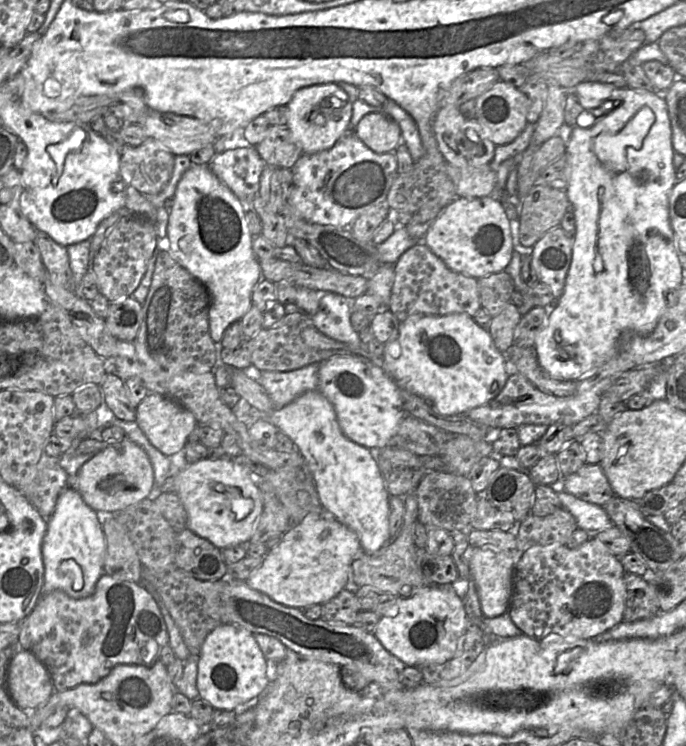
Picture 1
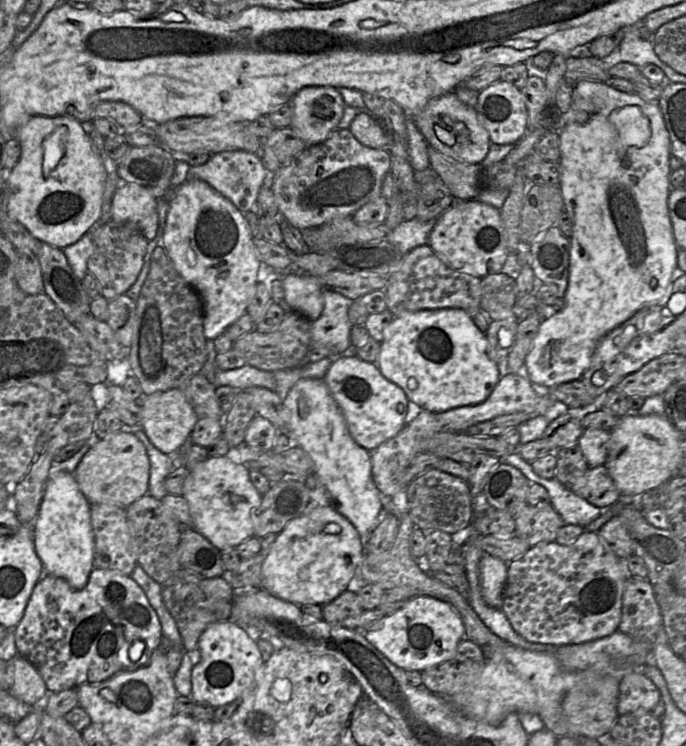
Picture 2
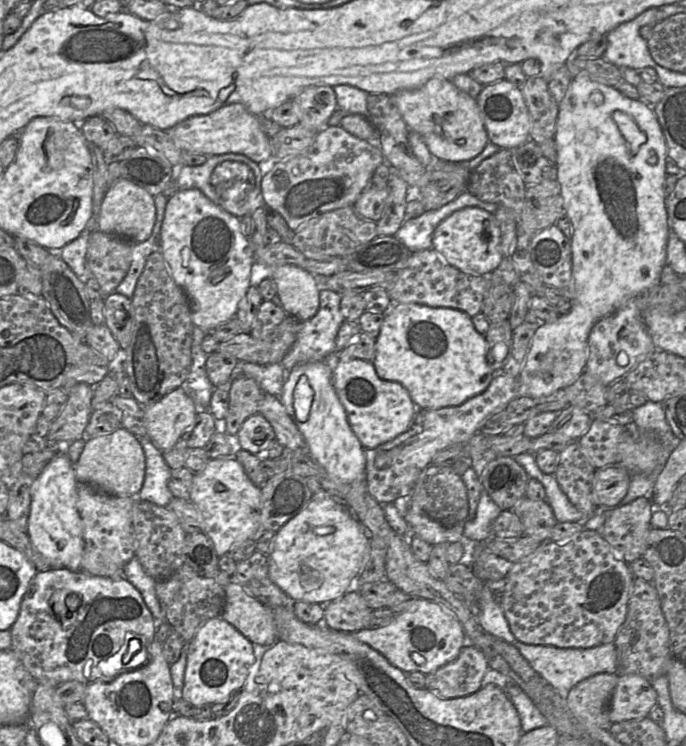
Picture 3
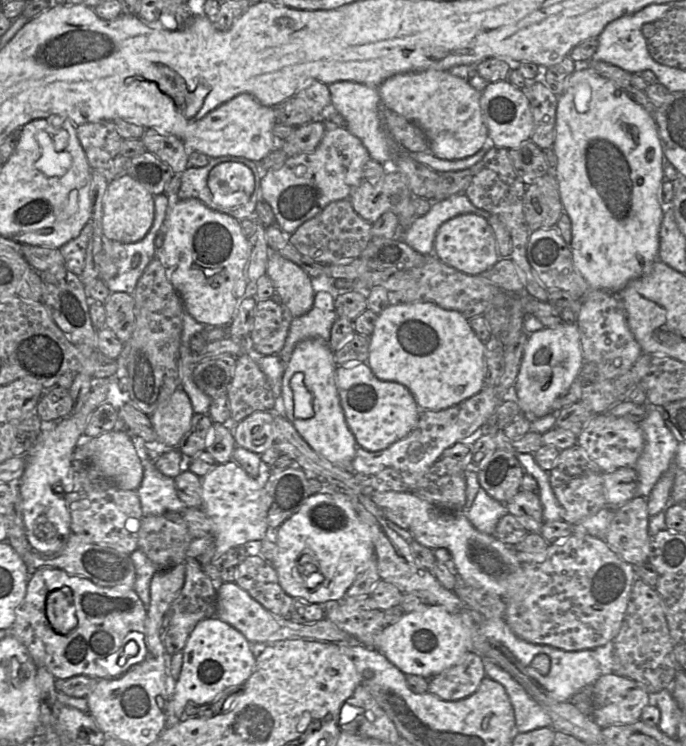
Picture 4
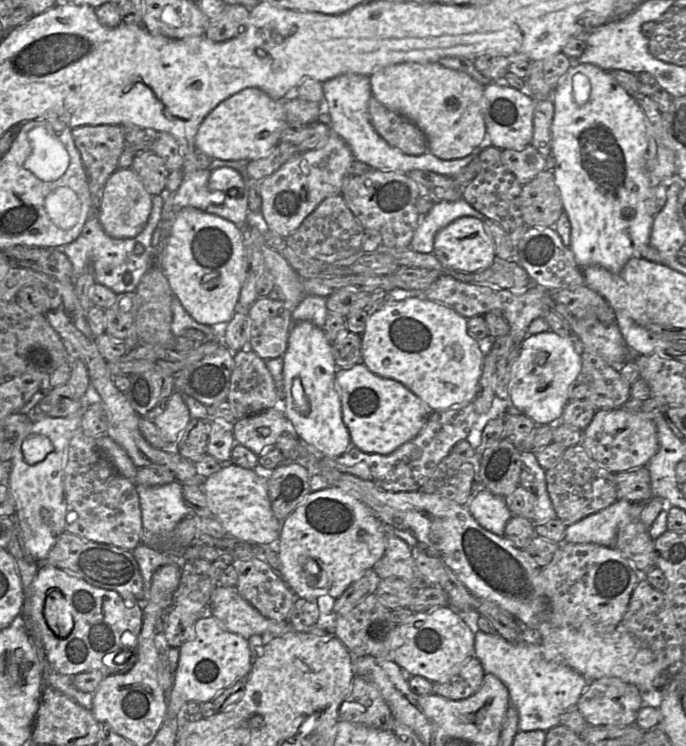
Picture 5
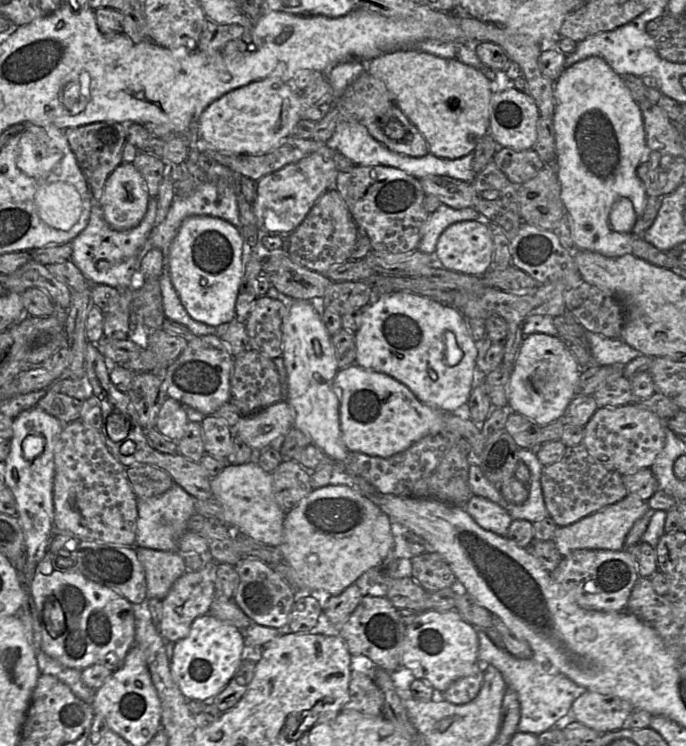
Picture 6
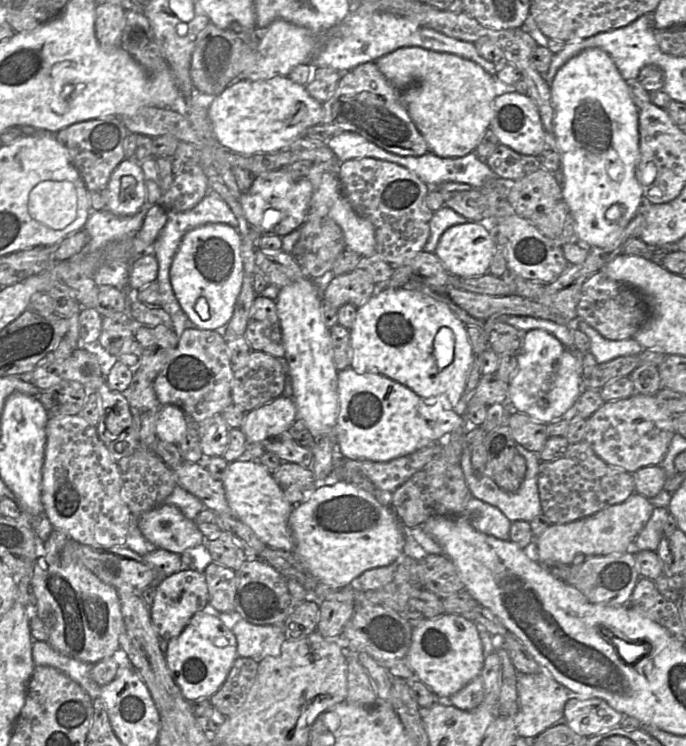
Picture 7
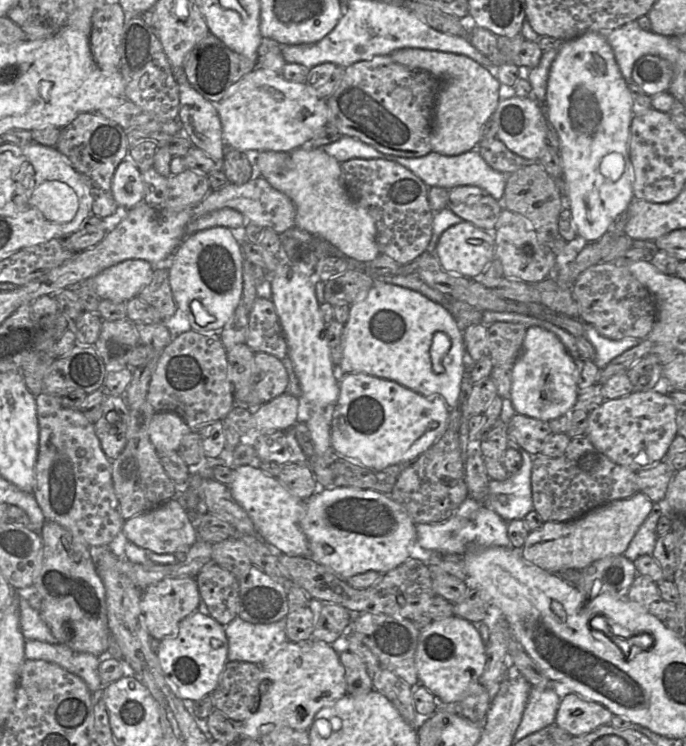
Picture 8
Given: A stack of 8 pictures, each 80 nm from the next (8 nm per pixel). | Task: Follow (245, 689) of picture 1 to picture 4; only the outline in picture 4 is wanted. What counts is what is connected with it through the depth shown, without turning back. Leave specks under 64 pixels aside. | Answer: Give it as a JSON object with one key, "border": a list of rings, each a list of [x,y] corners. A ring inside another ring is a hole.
{"border":[[[217,616],[203,619],[196,624],[182,652],[182,669],[176,680],[174,693],[168,701],[165,728],[191,718],[184,714],[187,702],[192,701],[197,705],[211,704],[228,687],[245,684],[254,671],[256,661],[250,642],[244,635]]]}

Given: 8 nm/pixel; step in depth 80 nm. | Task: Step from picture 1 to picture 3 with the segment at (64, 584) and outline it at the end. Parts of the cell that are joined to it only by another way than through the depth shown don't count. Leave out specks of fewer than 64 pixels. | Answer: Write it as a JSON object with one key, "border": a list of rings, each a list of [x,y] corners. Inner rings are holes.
{"border":[[[61,455],[52,459],[35,477],[31,487],[31,504],[27,524],[27,534],[34,549],[50,564],[50,568],[67,568],[79,571],[84,550],[83,524],[77,510],[77,479],[74,465]]]}

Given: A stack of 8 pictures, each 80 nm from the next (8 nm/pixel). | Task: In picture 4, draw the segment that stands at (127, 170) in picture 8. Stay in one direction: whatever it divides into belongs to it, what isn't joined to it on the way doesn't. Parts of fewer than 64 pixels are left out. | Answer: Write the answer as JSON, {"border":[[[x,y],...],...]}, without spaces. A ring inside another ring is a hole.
{"border":[[[125,173],[108,183],[103,199],[103,235],[121,243],[137,242],[144,238],[151,228],[154,213],[154,195]]]}

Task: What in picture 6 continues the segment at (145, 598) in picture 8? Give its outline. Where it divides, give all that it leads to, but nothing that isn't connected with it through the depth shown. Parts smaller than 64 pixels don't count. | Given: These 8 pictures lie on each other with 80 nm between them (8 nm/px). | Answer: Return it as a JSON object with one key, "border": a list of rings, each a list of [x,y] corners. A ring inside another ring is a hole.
{"border":[[[218,562],[206,563],[201,570],[187,571],[172,585],[162,600],[161,620],[158,631],[165,641],[177,642],[188,636],[195,618],[208,614],[215,598],[215,577]]]}

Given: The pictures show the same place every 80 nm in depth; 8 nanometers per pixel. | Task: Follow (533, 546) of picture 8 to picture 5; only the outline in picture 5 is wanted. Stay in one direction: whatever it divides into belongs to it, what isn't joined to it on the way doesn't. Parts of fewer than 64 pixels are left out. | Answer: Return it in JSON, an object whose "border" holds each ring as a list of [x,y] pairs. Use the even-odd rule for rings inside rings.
{"border":[[[617,499],[608,507],[566,527],[565,541],[614,547],[620,524],[630,516],[632,503]]]}

